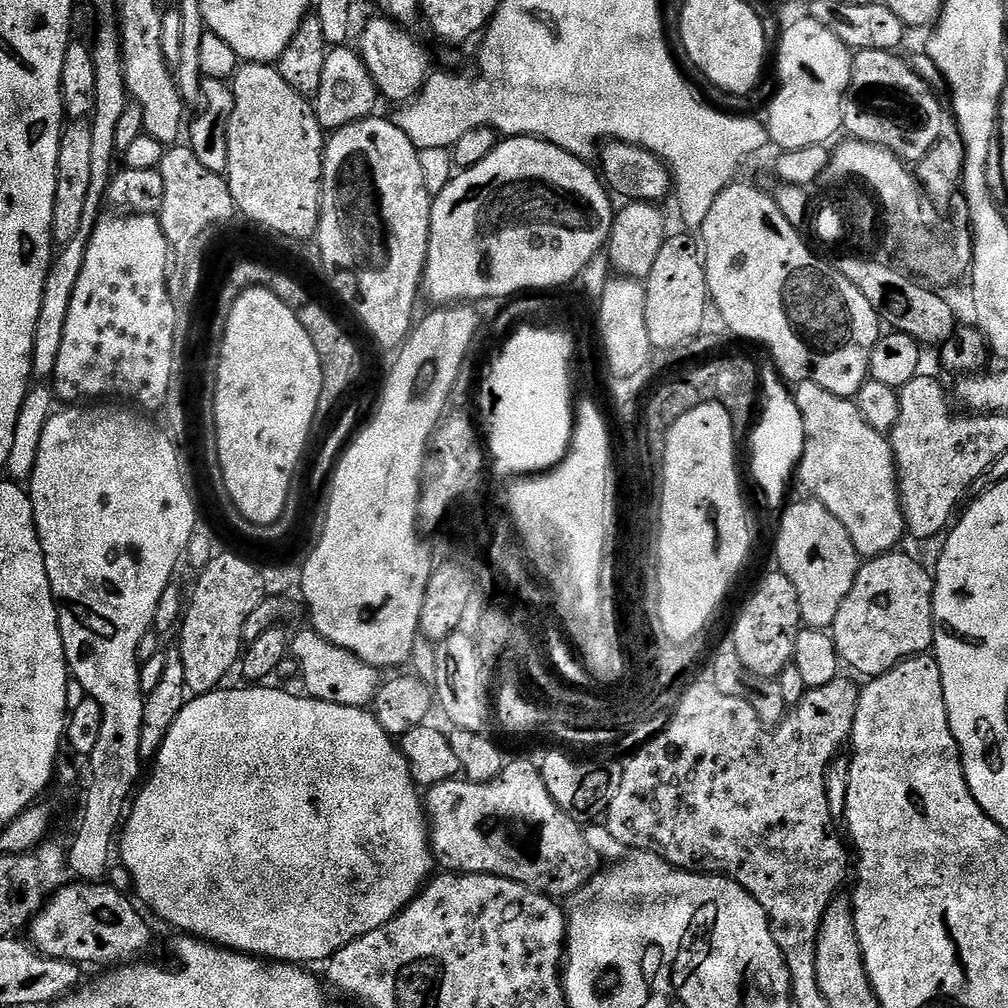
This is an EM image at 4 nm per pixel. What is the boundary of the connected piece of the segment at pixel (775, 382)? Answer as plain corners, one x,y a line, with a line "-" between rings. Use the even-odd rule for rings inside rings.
769,364
759,369
760,386
762,389
762,409
750,446
750,468
752,474
765,493
767,502
779,509
783,505
783,498
788,482
799,467
801,454
805,448
805,426
801,411
798,410
795,397
781,378
775,365
-
788,387
788,390
787,388
-
764,396
766,398
764,402
-
760,420
760,422
759,422

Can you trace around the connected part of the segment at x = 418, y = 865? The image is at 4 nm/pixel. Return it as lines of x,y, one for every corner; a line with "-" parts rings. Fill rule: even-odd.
268,686
244,687
248,688
232,688
229,692
217,690
208,692
205,696
196,696
189,699
182,710
182,714
178,714
178,718
174,718
174,726
170,726
170,734
166,734
158,754
154,757
153,764
156,765
153,766
152,773
149,776
147,773
146,779
139,785
138,791
131,801
130,811
123,821
122,831
118,836
118,856
120,852
118,860
132,876
134,892
140,895
141,901
139,900
139,903
141,905
144,903
158,919
165,920
170,927
181,928
179,930
181,933
207,940
208,943
221,948
230,948
233,952
242,952
250,956
263,958
269,962
312,966
308,964
314,963
315,960
327,961
335,952
342,950
342,946
362,938
362,934
370,934
370,930
378,930
382,926
386,926
386,922
390,922
395,918
428,883
430,873
433,871
431,868
434,868
434,859
429,843
429,822
425,815
425,805
422,803
422,792
410,774
410,766
406,762
406,758
400,753
397,741
389,736
386,730
382,730
382,726
377,722
375,715
371,711
314,700
304,694
295,696
294,693
283,692
280,688
264,688

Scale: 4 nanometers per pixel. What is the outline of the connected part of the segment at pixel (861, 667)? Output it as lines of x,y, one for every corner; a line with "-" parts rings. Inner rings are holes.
901,550
884,552
880,556
865,559
856,571
854,586
850,586
850,594
842,601
838,610
838,618
834,618
830,635
838,650
841,661
848,664
864,678
881,676
898,666
911,656
923,656
933,647
934,622
932,621
932,585
934,576
928,572
912,556

